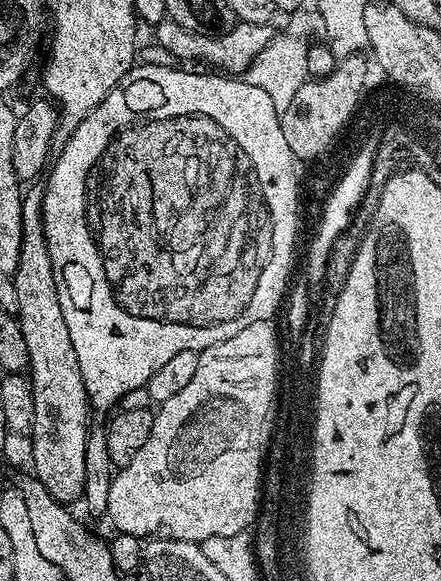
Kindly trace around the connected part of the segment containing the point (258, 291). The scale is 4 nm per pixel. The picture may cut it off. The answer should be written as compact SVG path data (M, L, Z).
M147 63L144 67L136 65L128 71L125 77L121 77L118 85L103 98L101 105L97 105L91 110L75 126L75 130L66 136L67 144L60 149L59 156L57 156L58 151L54 156L53 162L49 167L51 176L47 179L47 187L44 186L42 188L43 232L45 233L45 241L47 242L49 257L53 265L53 277L57 285L57 297L61 301L61 313L65 313L65 325L69 325L69 337L73 340L73 353L77 353L77 365L81 369L81 377L85 381L87 397L90 406L94 410L96 407L99 411L108 410L107 412L110 412L112 410L110 407L114 403L116 406L129 393L146 388L148 381L161 369L161 365L166 365L169 361L173 361L173 357L177 357L177 353L181 353L182 351L204 351L206 347L212 347L229 337L233 337L233 333L241 333L241 329L253 325L253 321L265 321L272 318L276 314L274 311L278 307L278 311L280 310L281 304L288 294L289 284L293 279L291 266L295 263L295 238L299 235L299 195L301 199L301 187L299 191L299 167L301 167L301 163L300 160L296 159L293 149L289 149L289 141L285 141L285 133L281 129L281 113L274 107L273 99L269 97L269 93L265 93L264 89L258 88L257 85L247 83L243 77L232 77L226 73L202 75L199 71L182 71L184 69L182 66L173 66L175 67L162 67L159 63Z

